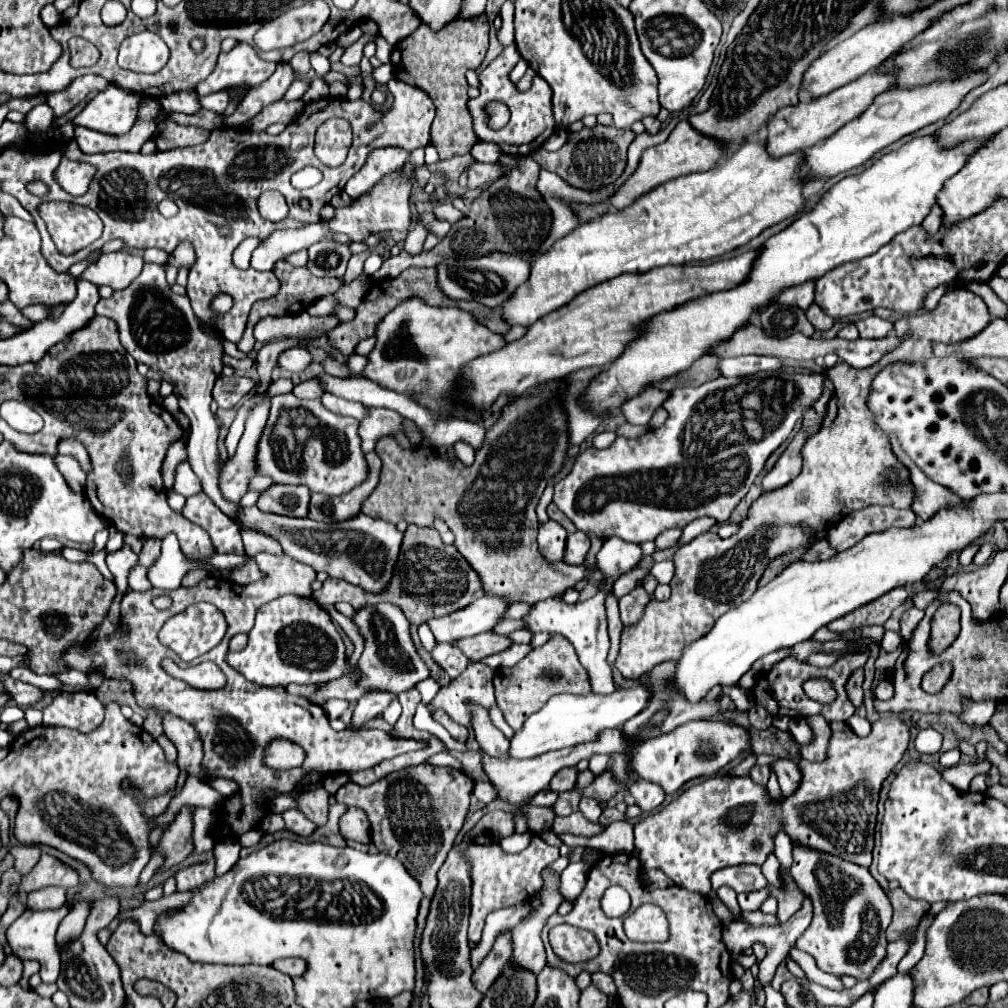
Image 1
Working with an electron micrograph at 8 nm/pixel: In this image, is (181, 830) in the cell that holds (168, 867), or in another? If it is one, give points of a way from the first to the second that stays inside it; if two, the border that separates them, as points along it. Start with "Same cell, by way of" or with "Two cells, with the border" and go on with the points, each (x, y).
Same cell, by way of (169, 848)

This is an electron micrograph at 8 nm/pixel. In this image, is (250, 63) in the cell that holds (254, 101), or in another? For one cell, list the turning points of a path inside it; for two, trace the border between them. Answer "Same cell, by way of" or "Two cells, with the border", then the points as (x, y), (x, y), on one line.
Two cells, with the border (248, 90), (256, 88), (257, 86), (260, 86), (262, 83), (265, 83), (273, 75), (273, 72), (275, 72), (278, 63)

